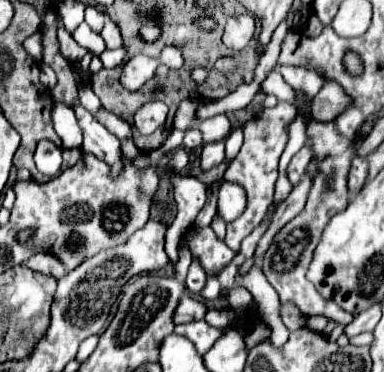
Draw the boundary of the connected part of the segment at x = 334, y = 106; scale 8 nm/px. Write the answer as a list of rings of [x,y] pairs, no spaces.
[[[318,75],[324,79],[324,87],[312,99],[312,117],[316,121],[332,121],[348,107],[350,97],[342,91],[340,85],[336,85],[334,81],[326,81],[326,75]]]

